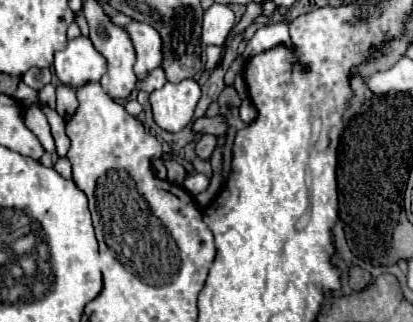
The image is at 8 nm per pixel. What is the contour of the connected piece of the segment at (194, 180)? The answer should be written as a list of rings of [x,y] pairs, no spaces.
[[[187,173],[187,178],[185,178],[185,182],[183,182],[183,186],[186,186],[187,191],[191,193],[193,196],[203,192],[208,188],[210,184],[210,178],[204,174],[196,173],[190,174]]]

